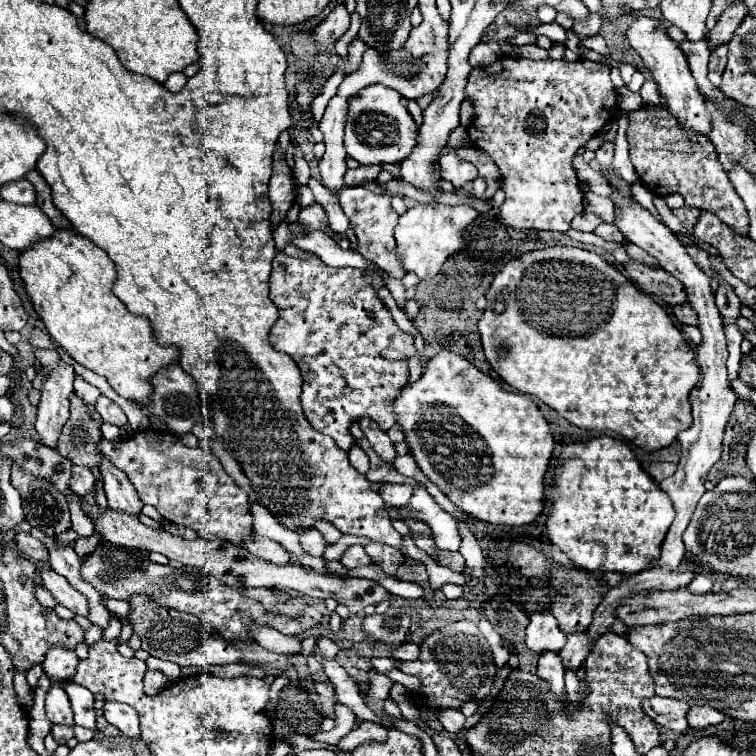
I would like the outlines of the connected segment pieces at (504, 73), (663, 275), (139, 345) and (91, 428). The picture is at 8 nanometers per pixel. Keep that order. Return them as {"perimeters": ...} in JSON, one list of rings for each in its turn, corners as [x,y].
{"perimeters":[[[[502,56],[496,62],[482,66],[482,68],[472,68],[470,76],[468,76],[468,84],[466,84],[466,98],[472,102],[474,108],[474,116],[472,122],[468,126],[468,136],[470,142],[478,148],[484,150],[486,154],[490,154],[490,158],[496,162],[496,166],[500,168],[502,174],[502,190],[506,192],[506,200],[500,206],[500,216],[504,220],[506,226],[510,228],[536,228],[536,230],[558,230],[558,232],[566,232],[572,228],[572,220],[574,216],[582,214],[582,202],[584,202],[584,194],[580,192],[578,186],[578,178],[572,166],[572,159],[576,150],[586,144],[612,116],[616,110],[616,88],[610,80],[610,66],[604,62],[592,62],[586,58],[580,58],[576,62],[568,62],[568,60],[530,60],[530,58],[512,58],[512,56]]],[[[628,260],[624,268],[628,270],[632,282],[636,282],[646,294],[654,296],[656,300],[662,300],[668,306],[682,306],[686,302],[686,288],[682,288],[682,282],[670,276],[666,270],[648,266],[638,260]]],[[[56,230],[54,238],[30,246],[20,254],[20,276],[34,310],[48,334],[78,364],[100,374],[126,400],[148,406],[154,386],[150,382],[162,368],[180,362],[180,350],[156,342],[152,324],[126,310],[112,294],[116,264],[108,254],[72,230]]],[[[76,394],[70,396],[70,402],[70,418],[58,438],[58,452],[74,464],[94,468],[100,464],[100,454],[96,452],[102,438],[100,430]]]]}

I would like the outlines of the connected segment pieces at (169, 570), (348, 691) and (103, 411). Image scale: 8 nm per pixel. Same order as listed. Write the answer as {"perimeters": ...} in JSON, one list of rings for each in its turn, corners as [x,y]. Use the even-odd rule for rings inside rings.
{"perimeters":[[[[108,542],[100,544],[92,554],[84,556],[82,566],[80,566],[80,576],[82,576],[82,580],[90,582],[98,590],[102,604],[106,604],[108,598],[128,600],[130,596],[136,596],[136,594],[150,594],[150,598],[154,602],[158,602],[158,606],[166,606],[166,608],[174,608],[178,612],[194,614],[202,622],[212,626],[216,632],[220,632],[230,642],[246,640],[246,638],[252,640],[252,636],[248,634],[250,622],[266,624],[266,626],[270,626],[270,628],[274,628],[282,634],[296,636],[302,630],[317,625],[322,619],[320,612],[312,606],[308,606],[304,610],[304,616],[298,618],[298,620],[276,614],[276,612],[266,612],[260,602],[238,594],[236,588],[222,584],[214,576],[206,576],[206,572],[202,572],[198,568],[184,566],[184,568],[178,570],[178,568],[172,568],[172,566],[156,564],[148,558],[136,560],[134,554],[128,548],[112,546]]],[[[320,658],[322,662],[322,668],[328,676],[328,680],[332,682],[334,690],[336,690],[336,698],[346,704],[356,716],[358,720],[370,720],[370,722],[382,722],[386,724],[386,728],[390,728],[392,724],[388,720],[382,720],[378,718],[364,702],[364,698],[360,698],[360,692],[358,692],[358,686],[356,682],[348,676],[348,672],[334,660],[334,658]]],[[[98,396],[96,410],[100,412],[102,420],[108,422],[108,424],[128,424],[126,414],[122,412],[122,408],[116,402],[112,402],[110,398],[106,398],[106,396]]]]}

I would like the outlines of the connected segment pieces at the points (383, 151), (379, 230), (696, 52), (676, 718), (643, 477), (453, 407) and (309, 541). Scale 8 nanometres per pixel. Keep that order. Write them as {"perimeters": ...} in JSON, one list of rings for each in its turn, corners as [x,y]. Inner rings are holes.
{"perimeters":[[[[372,84],[368,88],[362,88],[356,96],[350,98],[350,112],[346,120],[346,152],[350,158],[358,160],[360,164],[398,164],[404,158],[408,158],[416,148],[416,122],[412,120],[410,112],[406,110],[404,98],[382,84]]],[[[356,186],[356,188],[342,188],[340,202],[342,202],[342,210],[348,216],[352,228],[354,228],[354,234],[358,238],[358,252],[366,260],[372,260],[382,270],[390,272],[394,278],[400,280],[404,276],[404,270],[402,270],[400,262],[396,260],[396,256],[392,252],[394,246],[396,246],[394,228],[398,224],[398,214],[390,206],[392,196],[390,194],[374,194],[374,192],[368,192],[366,188],[362,188],[362,186]]],[[[706,38],[698,40],[698,42],[682,42],[680,48],[684,50],[686,58],[688,58],[688,64],[690,64],[690,70],[696,78],[698,90],[702,92],[702,96],[710,96],[714,100],[720,102],[720,106],[724,110],[730,110],[736,106],[734,100],[726,98],[722,92],[718,92],[718,88],[714,88],[708,80],[708,63],[710,57],[710,42]]],[[[654,696],[650,700],[644,700],[642,708],[654,722],[658,722],[664,728],[670,728],[676,732],[684,732],[688,728],[686,712],[690,706],[686,702],[680,702],[674,698]]],[[[600,436],[586,442],[568,442],[562,446],[558,456],[558,478],[556,488],[550,498],[550,514],[546,520],[546,532],[552,544],[556,544],[568,558],[588,572],[620,572],[636,574],[648,568],[648,562],[660,556],[660,544],[674,520],[674,508],[670,498],[658,484],[646,474],[634,460],[628,444],[612,438]]],[[[442,348],[424,366],[422,376],[406,384],[394,402],[404,440],[420,470],[434,482],[460,510],[490,524],[522,526],[530,524],[544,508],[544,474],[552,456],[554,438],[536,402],[526,394],[504,390],[496,380],[480,372],[462,354]]],[[[308,528],[304,534],[300,534],[300,544],[312,556],[322,556],[324,548],[326,548],[324,536],[316,528]]]]}

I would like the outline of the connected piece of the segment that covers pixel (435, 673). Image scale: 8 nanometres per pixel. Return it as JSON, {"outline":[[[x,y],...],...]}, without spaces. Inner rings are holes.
{"outline":[[[460,620],[460,622],[444,626],[442,630],[436,630],[434,634],[430,634],[420,644],[420,650],[422,652],[420,652],[418,660],[404,662],[400,666],[402,672],[418,676],[420,682],[422,682],[422,702],[418,702],[418,706],[434,708],[434,710],[440,710],[440,708],[460,708],[460,704],[466,702],[466,700],[482,700],[482,698],[486,698],[490,694],[492,680],[494,680],[494,674],[496,674],[496,664],[494,664],[494,658],[492,658],[492,654],[488,650],[486,638],[478,630],[478,626],[472,624],[470,620]]]}

